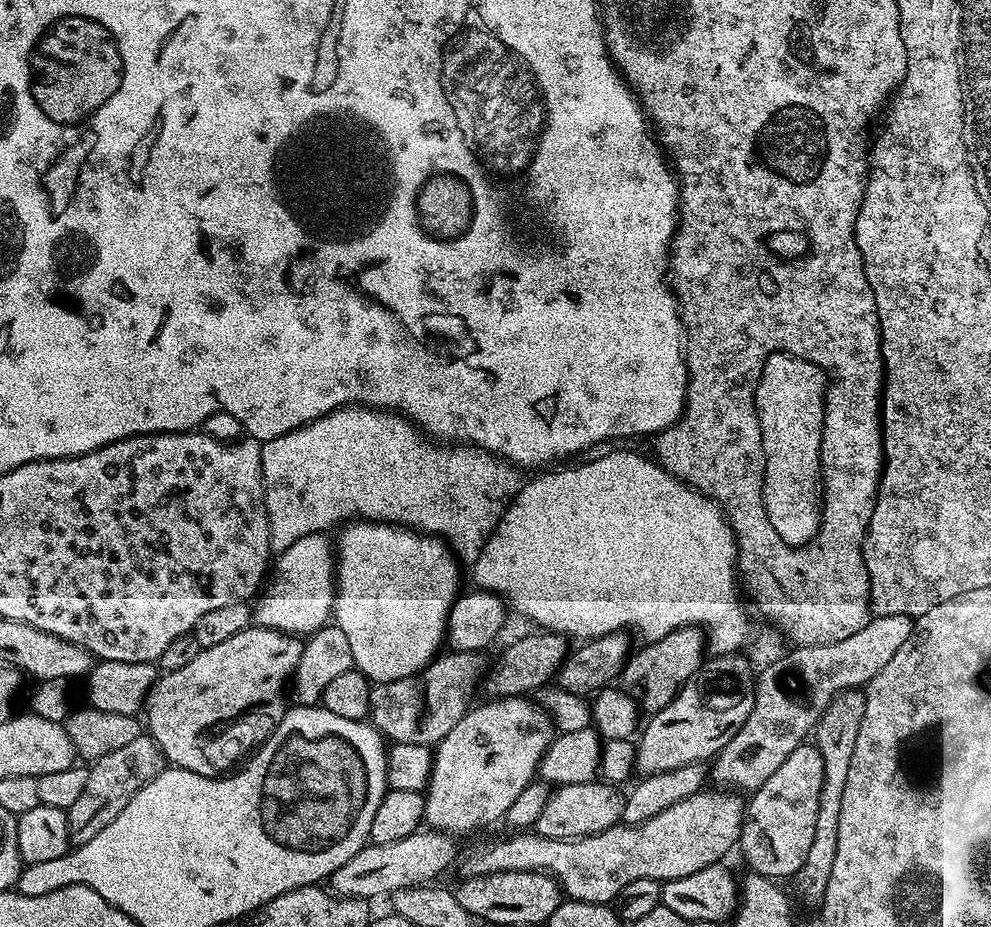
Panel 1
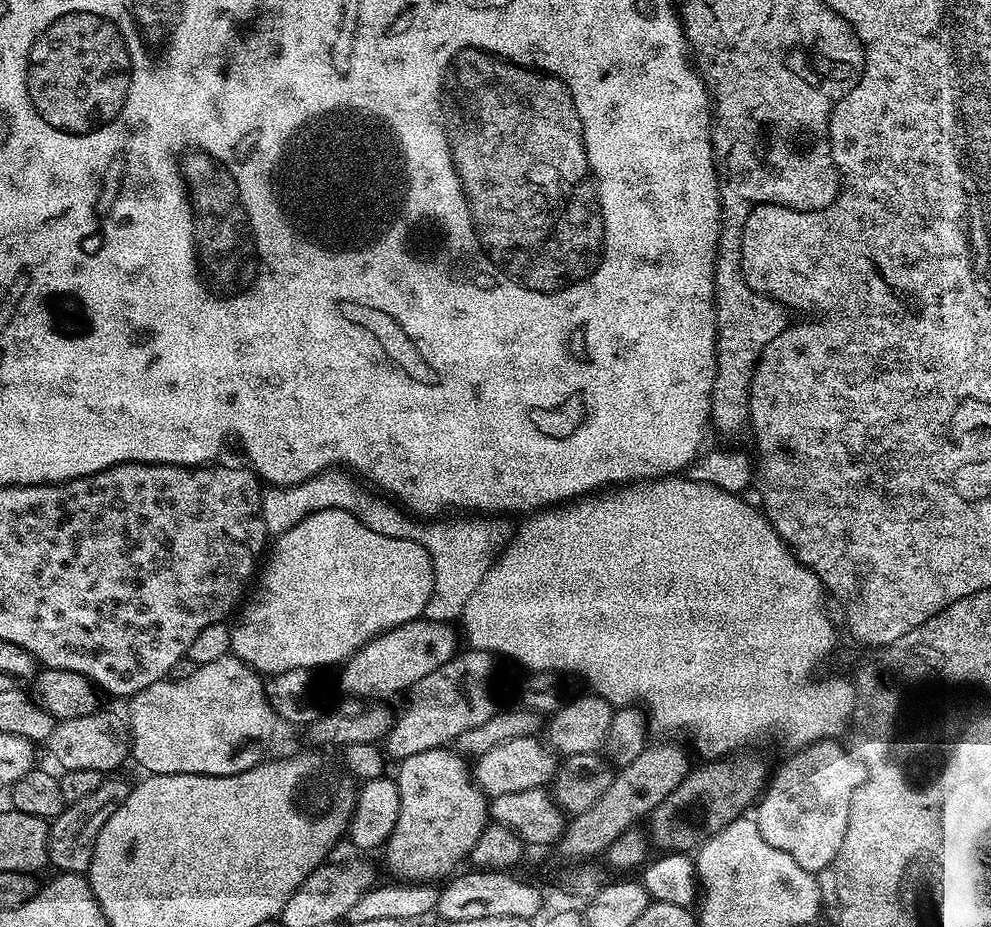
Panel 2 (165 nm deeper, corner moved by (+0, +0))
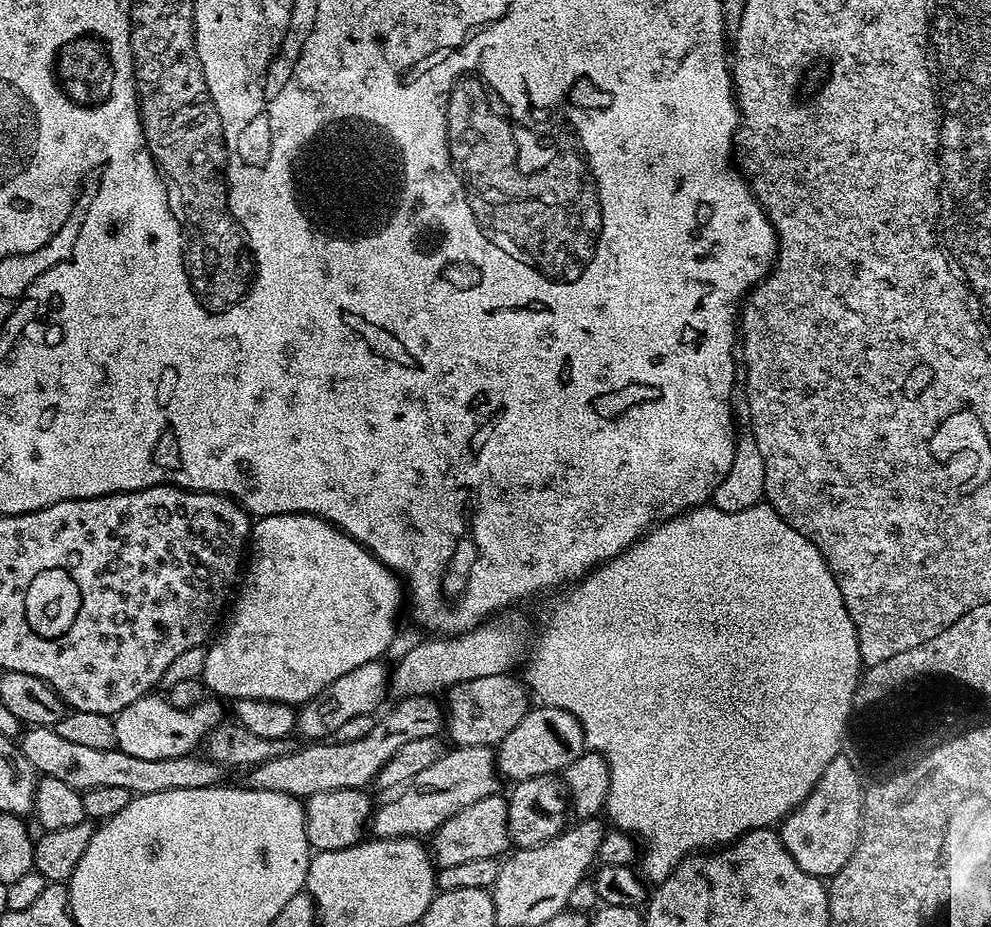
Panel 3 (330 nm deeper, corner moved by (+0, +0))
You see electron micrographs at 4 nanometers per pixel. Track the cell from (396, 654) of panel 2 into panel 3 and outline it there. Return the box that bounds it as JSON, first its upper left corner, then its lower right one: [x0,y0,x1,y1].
[296,660,390,742]

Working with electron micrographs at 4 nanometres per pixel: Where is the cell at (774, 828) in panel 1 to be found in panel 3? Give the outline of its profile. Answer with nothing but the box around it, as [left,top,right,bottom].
[779,754,864,878]

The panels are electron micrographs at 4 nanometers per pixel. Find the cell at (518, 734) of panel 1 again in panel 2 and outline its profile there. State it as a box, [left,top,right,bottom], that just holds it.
[382,747,486,882]

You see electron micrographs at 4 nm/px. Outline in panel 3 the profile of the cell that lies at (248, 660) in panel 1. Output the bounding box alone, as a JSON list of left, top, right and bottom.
[112,694,226,758]

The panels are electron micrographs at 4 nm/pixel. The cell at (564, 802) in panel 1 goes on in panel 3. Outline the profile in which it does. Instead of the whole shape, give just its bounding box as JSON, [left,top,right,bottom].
[431,794,510,868]

